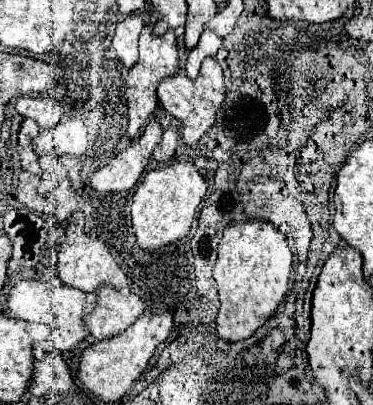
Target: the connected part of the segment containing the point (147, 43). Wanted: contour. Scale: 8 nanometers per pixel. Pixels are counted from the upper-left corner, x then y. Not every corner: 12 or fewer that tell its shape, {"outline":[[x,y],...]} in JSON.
{"outline":[[174,31],[140,33],[140,57],[124,81],[132,123],[158,109],[156,83],[178,71]]}

